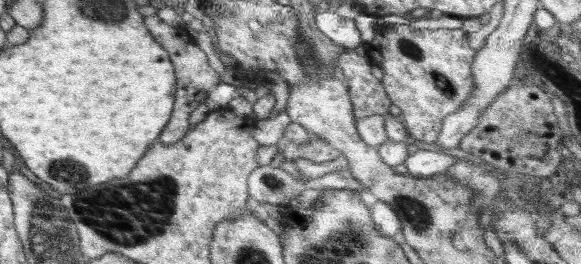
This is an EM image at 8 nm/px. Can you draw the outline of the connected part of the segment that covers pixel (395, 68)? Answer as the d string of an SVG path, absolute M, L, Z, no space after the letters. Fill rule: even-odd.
M407 24L385 25L377 30L375 38L366 45L371 65L385 71L382 79L386 96L401 110L399 116L412 140L436 143L443 120L455 113L474 94L474 75L471 68L476 54L468 44L468 34L461 29L414 30Z

